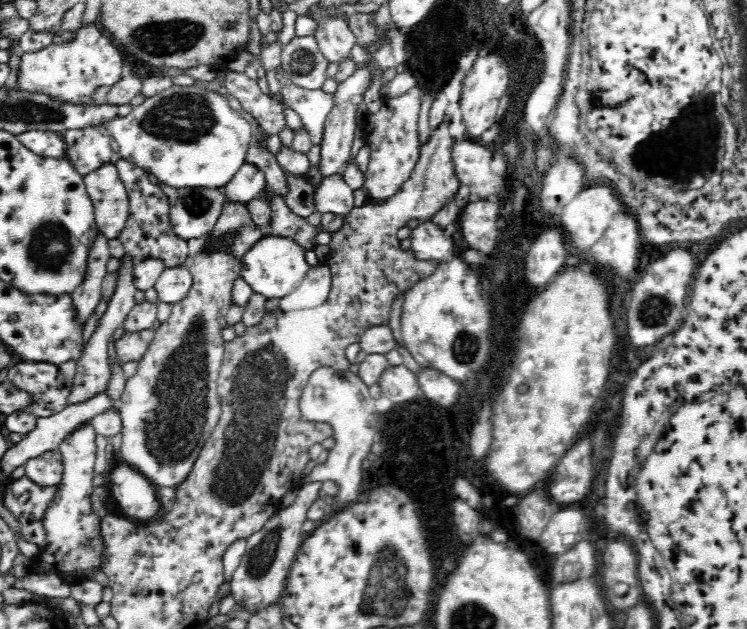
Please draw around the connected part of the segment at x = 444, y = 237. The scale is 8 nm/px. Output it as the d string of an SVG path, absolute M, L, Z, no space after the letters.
M426 221L411 229L411 247L426 260L447 260L453 256L454 245L450 231L443 232Z

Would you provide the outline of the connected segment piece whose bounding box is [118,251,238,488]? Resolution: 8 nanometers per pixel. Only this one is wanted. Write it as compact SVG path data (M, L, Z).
M202 251L193 260L193 265L190 267L193 274L193 285L190 289L190 294L179 304L171 305L171 315L155 330L155 337L152 339L144 356L140 359L137 371L125 379L124 388L120 390L118 398L119 415L123 424L121 433L123 434L122 446L120 446L120 462L126 462L126 466L130 466L130 470L142 470L140 474L144 474L150 482L154 482L156 486L164 486L164 488L181 487L188 480L190 471L193 470L194 463L199 457L199 452L204 448L206 441L210 438L214 426L218 422L220 416L220 401L218 400L217 380L219 378L220 369L223 363L223 352L225 351L225 341L221 337L221 332L226 328L226 310L231 308L230 290L232 290L232 282L238 274L232 271L232 256L216 251L211 255L204 255Z

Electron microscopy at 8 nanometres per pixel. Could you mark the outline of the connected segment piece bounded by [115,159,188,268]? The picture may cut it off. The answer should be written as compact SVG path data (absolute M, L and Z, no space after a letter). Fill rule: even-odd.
M120 159L115 166L120 182L126 189L128 203L126 222L117 236L124 246L125 258L133 262L158 259L162 261L164 268L182 267L188 256L187 240L176 236L172 230L169 219L170 200L164 195L162 189L151 185L147 179L147 173L136 165Z

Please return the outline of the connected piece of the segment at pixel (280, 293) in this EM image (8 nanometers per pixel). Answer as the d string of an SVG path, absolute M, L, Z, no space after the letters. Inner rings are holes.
M262 237L244 255L240 275L254 289L254 292L262 295L264 299L281 299L283 296L289 295L311 269L312 266L306 261L304 254L306 254L305 248L291 238Z

